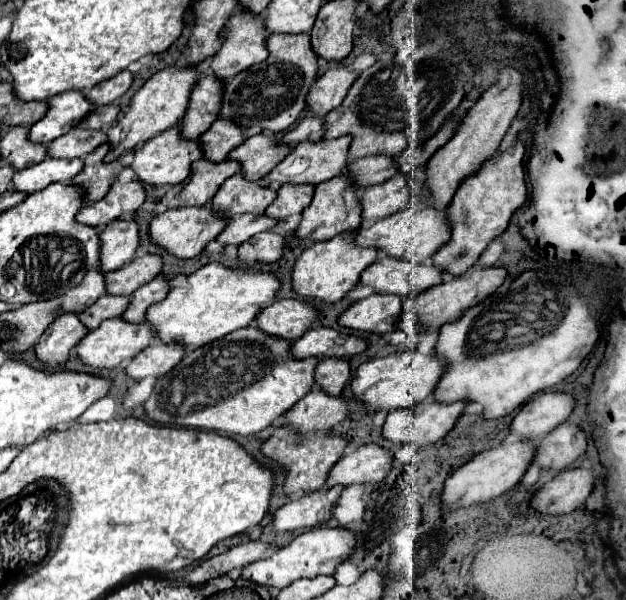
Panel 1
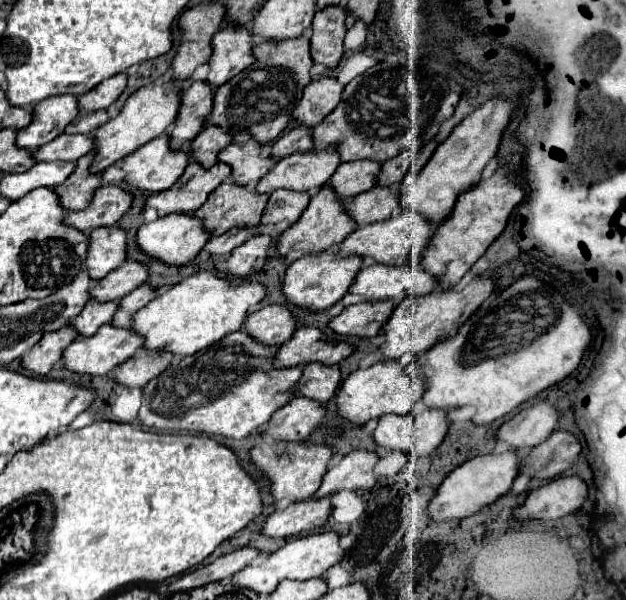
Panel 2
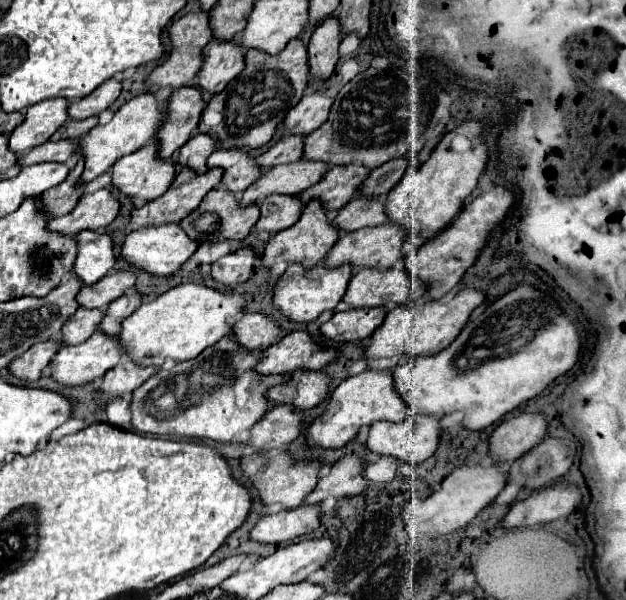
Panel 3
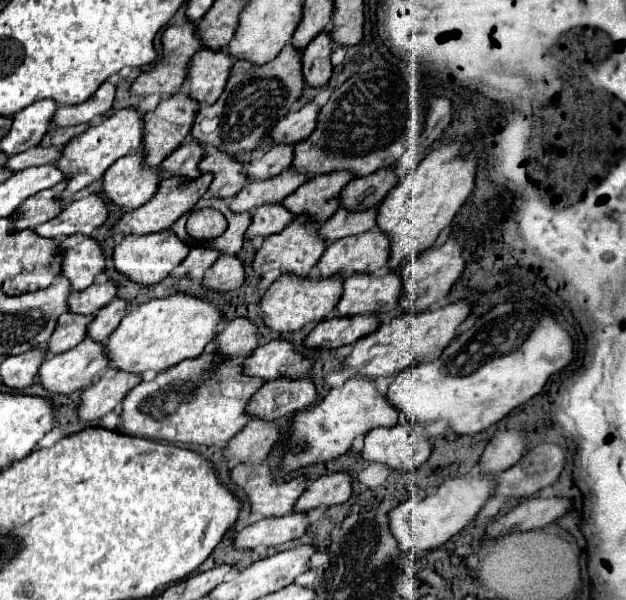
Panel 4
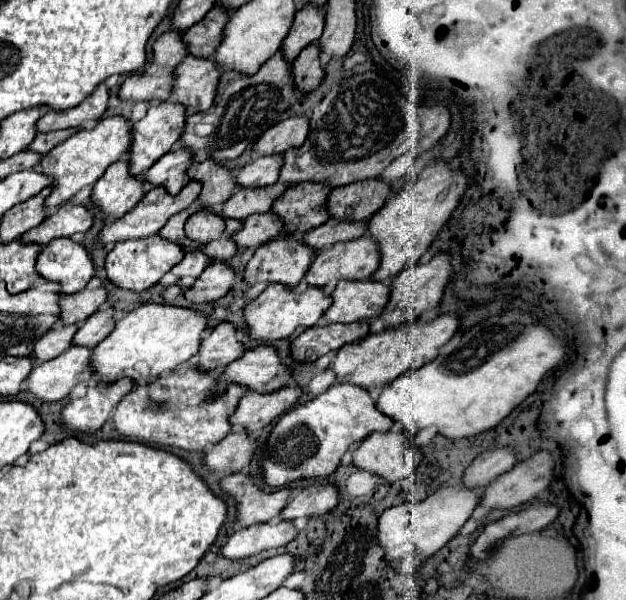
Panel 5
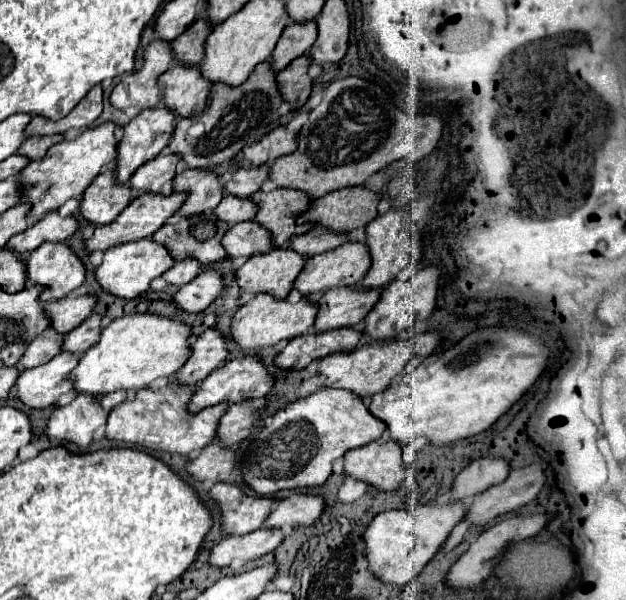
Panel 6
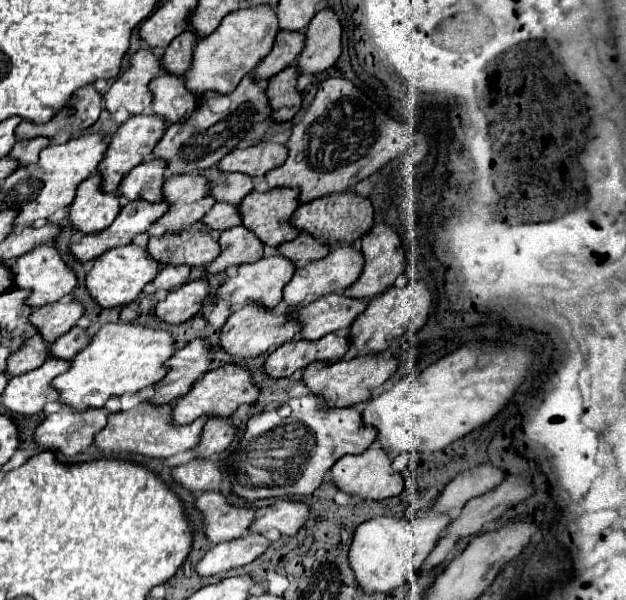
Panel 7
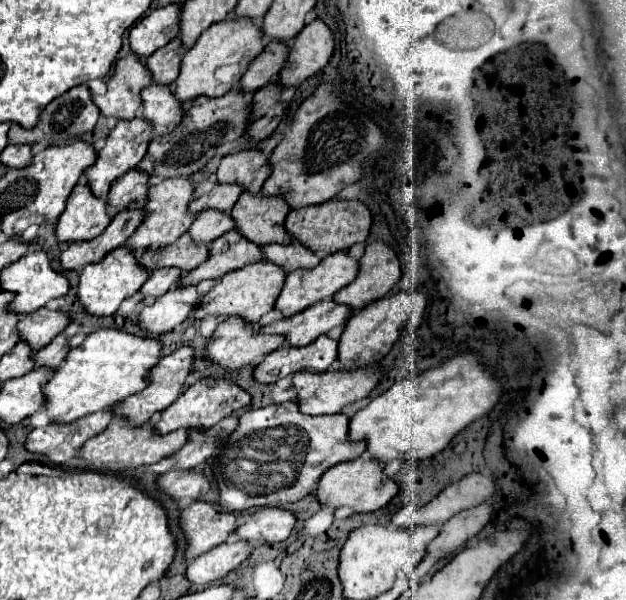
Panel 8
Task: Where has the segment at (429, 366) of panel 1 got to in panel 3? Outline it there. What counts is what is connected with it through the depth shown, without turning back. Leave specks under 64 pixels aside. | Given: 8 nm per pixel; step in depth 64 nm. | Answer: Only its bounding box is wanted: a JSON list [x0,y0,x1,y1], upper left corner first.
[304,372,406,450]

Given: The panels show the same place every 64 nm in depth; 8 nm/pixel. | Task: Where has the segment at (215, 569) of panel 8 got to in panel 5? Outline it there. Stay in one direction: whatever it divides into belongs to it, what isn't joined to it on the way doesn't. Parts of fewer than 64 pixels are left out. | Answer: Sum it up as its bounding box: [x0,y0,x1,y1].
[220,520,296,560]

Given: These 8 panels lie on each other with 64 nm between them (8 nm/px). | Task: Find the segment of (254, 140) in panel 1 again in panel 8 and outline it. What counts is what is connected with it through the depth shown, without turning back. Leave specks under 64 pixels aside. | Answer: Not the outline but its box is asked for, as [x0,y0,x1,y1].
[126,178,194,254]

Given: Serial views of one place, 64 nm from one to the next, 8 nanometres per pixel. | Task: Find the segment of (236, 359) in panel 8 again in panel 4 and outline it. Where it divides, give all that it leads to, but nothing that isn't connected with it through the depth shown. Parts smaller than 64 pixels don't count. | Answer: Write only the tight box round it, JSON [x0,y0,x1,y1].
[258,276,342,334]

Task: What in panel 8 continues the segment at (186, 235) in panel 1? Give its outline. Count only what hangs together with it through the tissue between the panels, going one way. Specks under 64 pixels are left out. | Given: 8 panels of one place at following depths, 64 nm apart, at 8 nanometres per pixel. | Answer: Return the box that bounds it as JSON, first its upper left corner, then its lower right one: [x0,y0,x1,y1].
[76,248,148,318]

